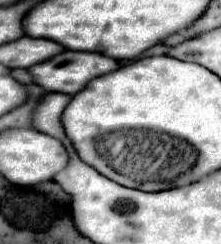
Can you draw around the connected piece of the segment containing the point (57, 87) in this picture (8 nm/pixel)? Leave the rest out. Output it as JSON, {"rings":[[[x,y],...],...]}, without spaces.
{"rings":[[[63,51],[53,61],[45,61],[45,65],[33,65],[27,69],[33,81],[45,91],[59,91],[65,95],[79,93],[91,79],[115,71],[119,63],[101,53],[85,53],[85,51]]]}

